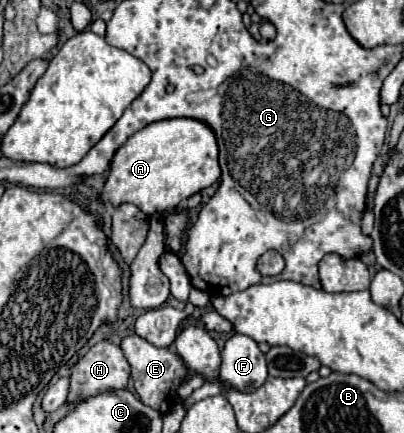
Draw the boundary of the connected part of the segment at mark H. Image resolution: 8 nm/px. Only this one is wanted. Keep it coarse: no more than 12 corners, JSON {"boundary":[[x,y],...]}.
{"boundary":[[111,341],[73,367],[69,405],[125,389],[129,363]]}

